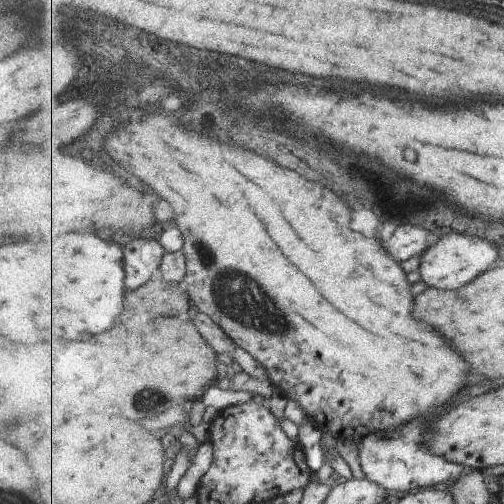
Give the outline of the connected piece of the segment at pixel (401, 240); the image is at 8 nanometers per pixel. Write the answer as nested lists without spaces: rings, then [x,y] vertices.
[[[409,224],[401,226],[389,240],[385,240],[385,248],[399,262],[423,254],[429,248],[429,244],[431,244],[431,232],[427,228]]]

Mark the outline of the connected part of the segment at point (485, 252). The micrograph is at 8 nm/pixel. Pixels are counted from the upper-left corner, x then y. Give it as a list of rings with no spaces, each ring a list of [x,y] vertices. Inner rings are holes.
[[[449,234],[423,254],[421,276],[429,286],[437,286],[443,290],[447,290],[447,288],[457,290],[457,288],[473,282],[483,272],[487,272],[497,262],[497,258],[499,258],[499,250],[491,242],[487,242],[483,238],[475,238],[475,236]]]

